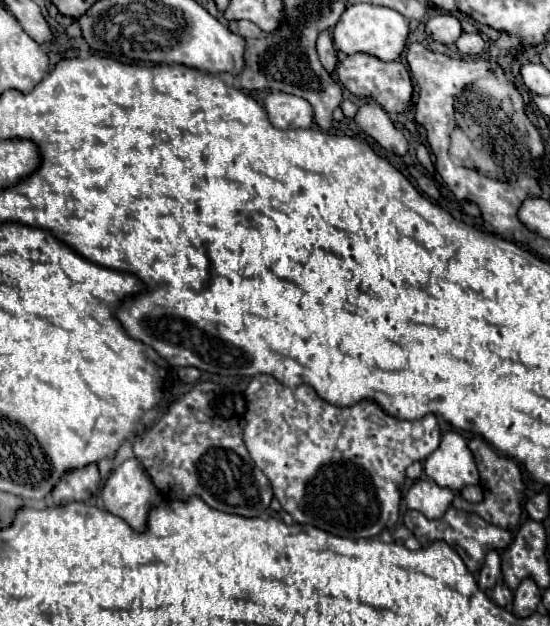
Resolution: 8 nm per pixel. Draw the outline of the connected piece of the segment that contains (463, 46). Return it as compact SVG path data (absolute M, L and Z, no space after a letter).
M462 33L460 39L456 41L456 47L458 47L458 51L462 55L476 57L476 55L480 55L484 51L486 43L484 43L484 39L478 33Z

